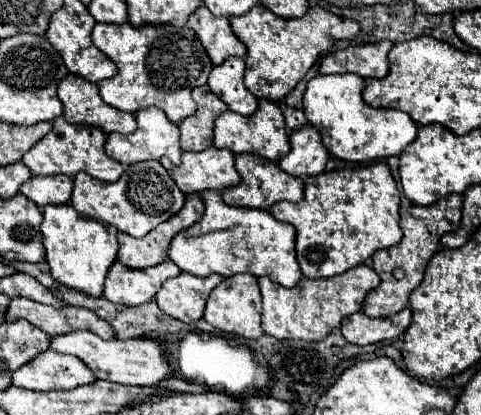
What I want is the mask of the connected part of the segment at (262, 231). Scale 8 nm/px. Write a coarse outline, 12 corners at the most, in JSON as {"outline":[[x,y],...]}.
{"outline":[[205,190],[169,258],[193,276],[303,278],[295,228]]}

